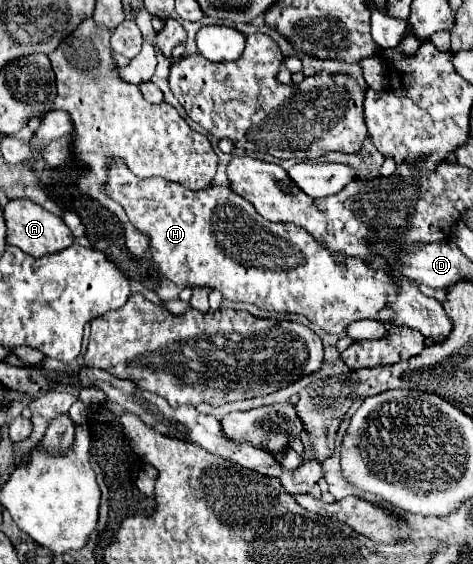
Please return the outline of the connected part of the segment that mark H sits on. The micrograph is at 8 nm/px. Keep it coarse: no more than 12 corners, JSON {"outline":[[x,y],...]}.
{"outline":[[116,157],[108,197],[180,287],[360,319],[434,341],[442,305],[230,187],[140,179]]}

